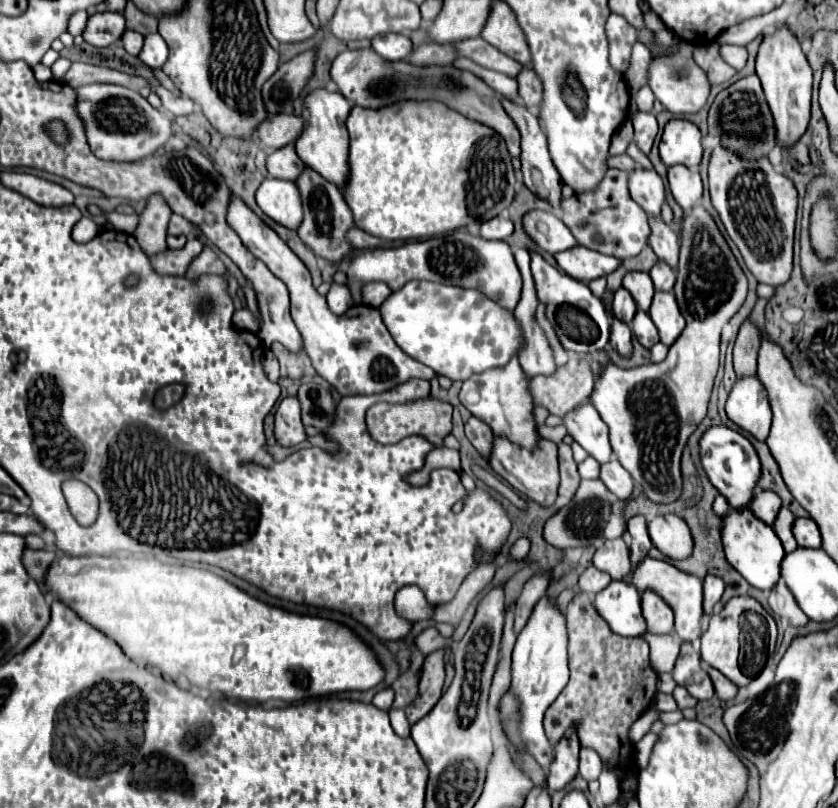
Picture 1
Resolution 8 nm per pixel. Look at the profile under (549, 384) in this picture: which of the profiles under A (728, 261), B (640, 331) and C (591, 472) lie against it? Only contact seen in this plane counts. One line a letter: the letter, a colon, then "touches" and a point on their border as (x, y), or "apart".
A: touches (592, 374)
B: apart
C: apart

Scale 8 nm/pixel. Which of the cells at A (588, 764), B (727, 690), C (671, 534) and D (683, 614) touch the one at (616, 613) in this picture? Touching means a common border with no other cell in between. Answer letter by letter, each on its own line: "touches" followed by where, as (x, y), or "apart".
A: apart
B: apart
C: apart
D: touches (633, 586)

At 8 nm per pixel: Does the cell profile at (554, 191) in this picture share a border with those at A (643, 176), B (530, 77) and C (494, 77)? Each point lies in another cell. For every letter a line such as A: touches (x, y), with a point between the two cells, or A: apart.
A: apart
B: touches (526, 106)
C: touches (508, 99)

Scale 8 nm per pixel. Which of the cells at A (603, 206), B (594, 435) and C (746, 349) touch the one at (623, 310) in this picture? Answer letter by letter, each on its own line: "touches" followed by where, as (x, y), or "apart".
A: apart
B: apart
C: apart

